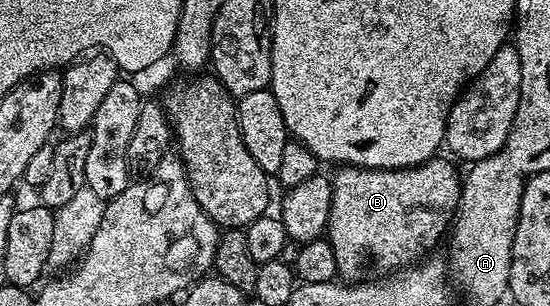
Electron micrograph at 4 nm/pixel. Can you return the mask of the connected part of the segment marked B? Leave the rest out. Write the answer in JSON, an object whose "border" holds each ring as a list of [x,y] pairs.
{"border":[[[449,159],[426,160],[411,168],[356,168],[342,166],[333,173],[331,186],[330,220],[326,223],[325,239],[336,254],[338,276],[346,282],[363,279],[362,271],[370,260],[379,268],[379,273],[401,270],[421,261],[431,251],[430,247],[447,233],[457,211],[458,201],[462,199],[463,177],[449,164]]]}

